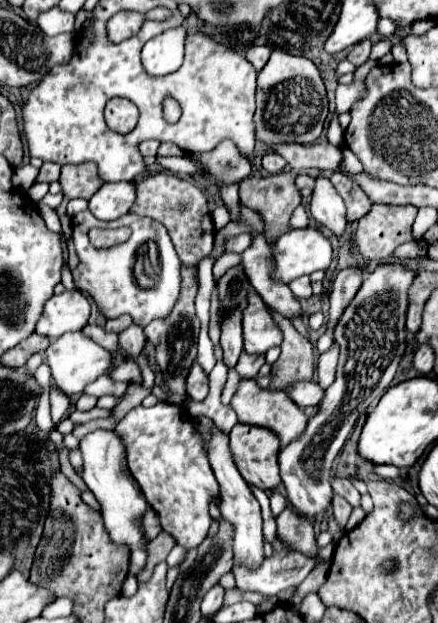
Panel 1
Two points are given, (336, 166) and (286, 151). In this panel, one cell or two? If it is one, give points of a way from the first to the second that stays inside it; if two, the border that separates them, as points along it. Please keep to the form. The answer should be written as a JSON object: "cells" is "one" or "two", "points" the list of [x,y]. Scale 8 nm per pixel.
{"cells":"one","points":[[322,152]]}

